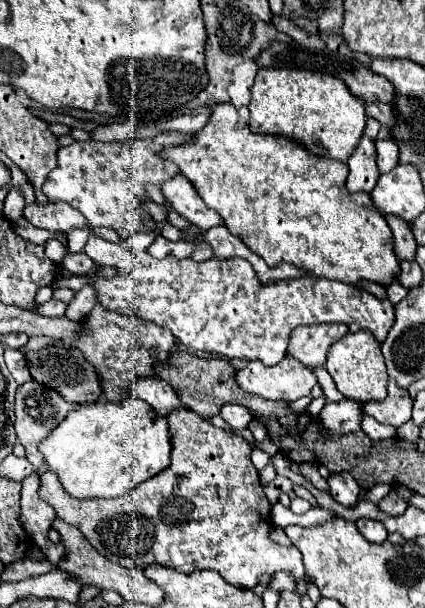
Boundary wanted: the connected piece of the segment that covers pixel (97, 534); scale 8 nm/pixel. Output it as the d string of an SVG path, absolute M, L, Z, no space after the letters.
M185 406L175 408L175 412L167 416L167 420L175 446L171 454L171 466L151 480L135 486L131 492L119 498L79 500L67 494L65 488L59 484L59 478L55 478L51 470L47 470L45 474L41 474L39 496L43 496L43 500L55 508L61 520L77 526L99 554L107 556L115 564L145 568L151 562L157 562L179 572L207 568L219 572L229 584L239 588L255 588L263 574L289 570L299 582L299 592L303 592L303 560L299 556L299 550L279 546L269 538L271 504L265 498L259 474L249 460L251 444L231 430L215 428L201 416L195 416L195 412Z

